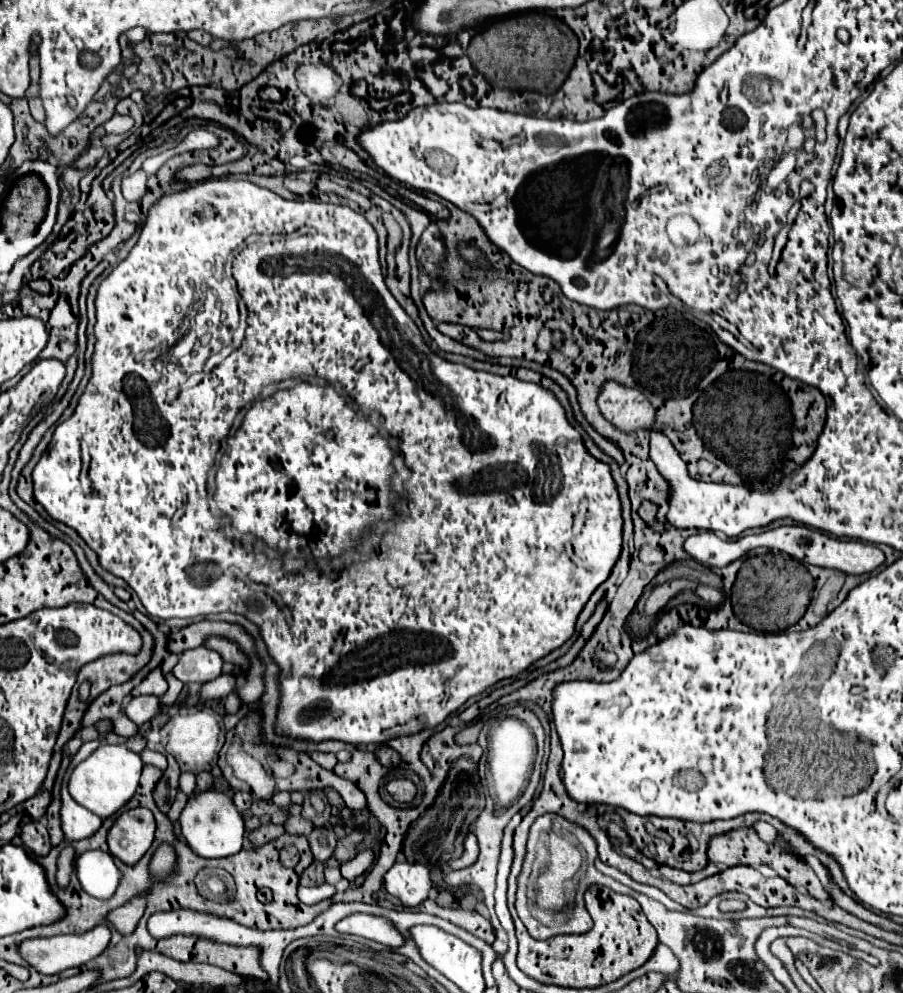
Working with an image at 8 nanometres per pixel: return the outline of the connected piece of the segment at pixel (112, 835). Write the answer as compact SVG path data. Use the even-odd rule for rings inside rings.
M131 808L119 814L109 830L109 852L125 864L135 864L151 846L155 832L153 814L147 808Z

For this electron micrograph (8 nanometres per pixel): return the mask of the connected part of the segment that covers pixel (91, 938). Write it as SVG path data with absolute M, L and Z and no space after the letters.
M101 924L101 926L95 926L93 930L85 932L85 934L67 934L67 936L49 936L49 938L29 938L29 940L23 940L19 944L19 956L29 964L33 966L39 974L45 974L45 976L51 976L51 974L59 974L67 968L79 968L87 962L91 962L93 958L97 958L109 944L111 940L111 930Z

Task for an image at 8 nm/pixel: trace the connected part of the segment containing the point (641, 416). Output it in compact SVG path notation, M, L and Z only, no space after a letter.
M611 380L603 386L597 402L603 416L625 432L631 432L643 426L647 428L653 426L655 410L639 390L621 386Z

